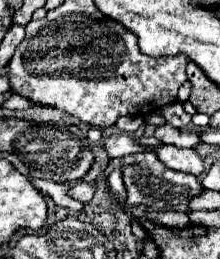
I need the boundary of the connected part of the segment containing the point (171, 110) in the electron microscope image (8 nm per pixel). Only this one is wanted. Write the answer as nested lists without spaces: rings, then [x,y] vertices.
[[[179,101],[165,105],[165,109],[161,109],[161,115],[167,119],[169,125],[173,125],[177,129],[183,129],[191,123],[191,117],[183,111],[183,105]]]

